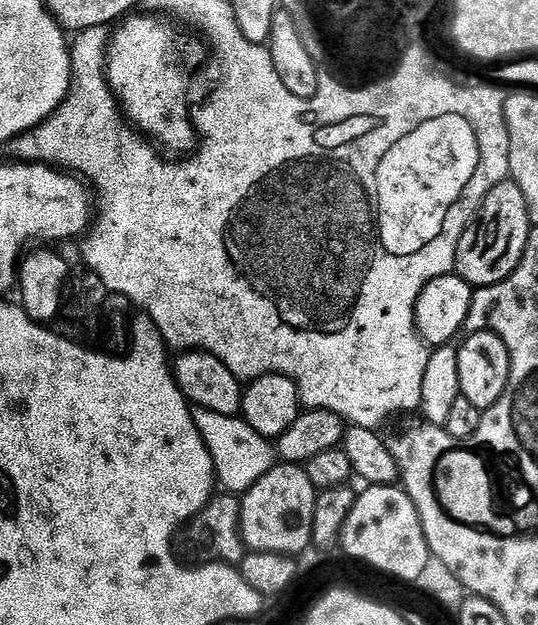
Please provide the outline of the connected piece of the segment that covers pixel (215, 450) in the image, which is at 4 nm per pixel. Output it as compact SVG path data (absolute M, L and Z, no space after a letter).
M193 409L195 427L199 427L199 435L207 447L213 460L213 472L218 486L221 485L226 494L244 495L267 471L271 471L275 464L275 449L270 438L259 435L259 431L247 424L240 416L228 417L219 415L215 411Z

